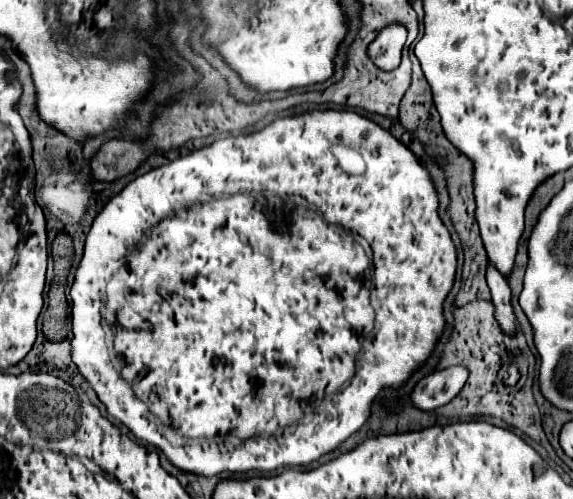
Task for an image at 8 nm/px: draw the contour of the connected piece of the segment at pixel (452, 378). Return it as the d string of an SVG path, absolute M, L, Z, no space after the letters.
M463 366L437 370L415 386L413 402L419 410L435 410L451 402L461 392L467 378L469 378L469 370Z

